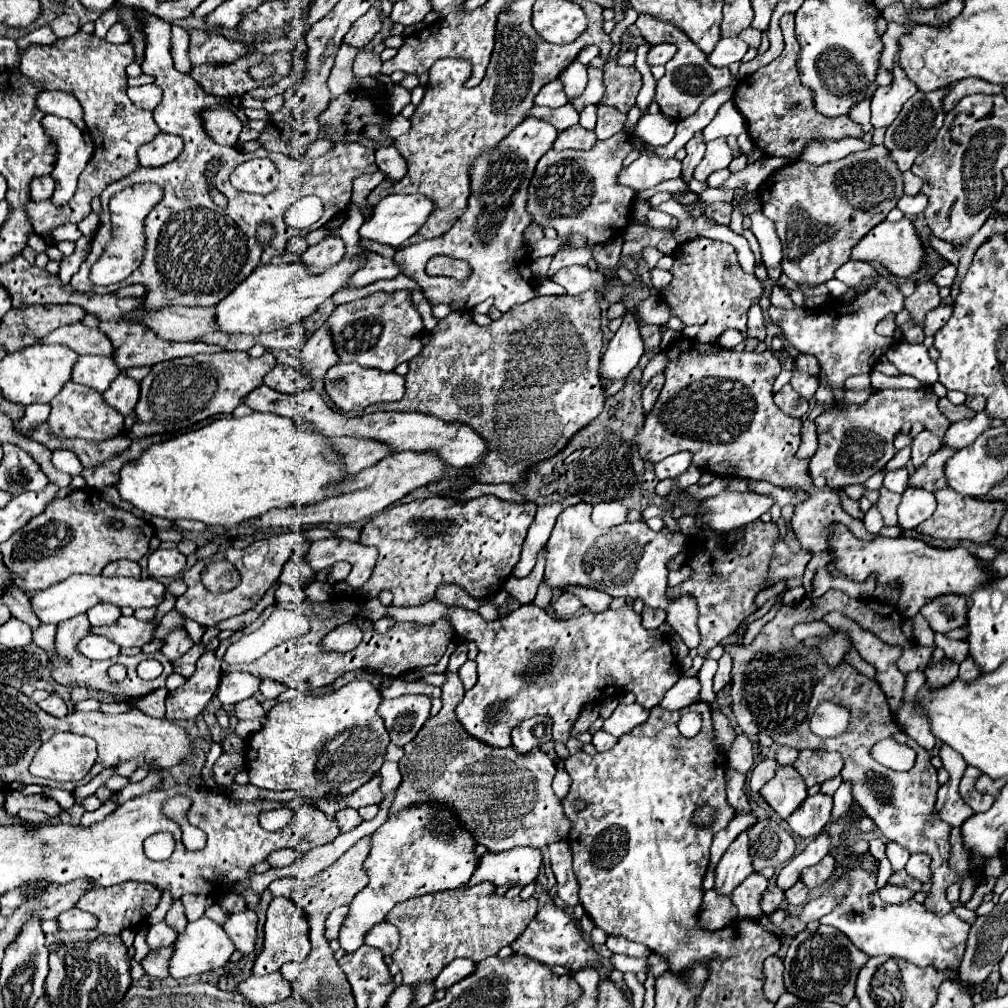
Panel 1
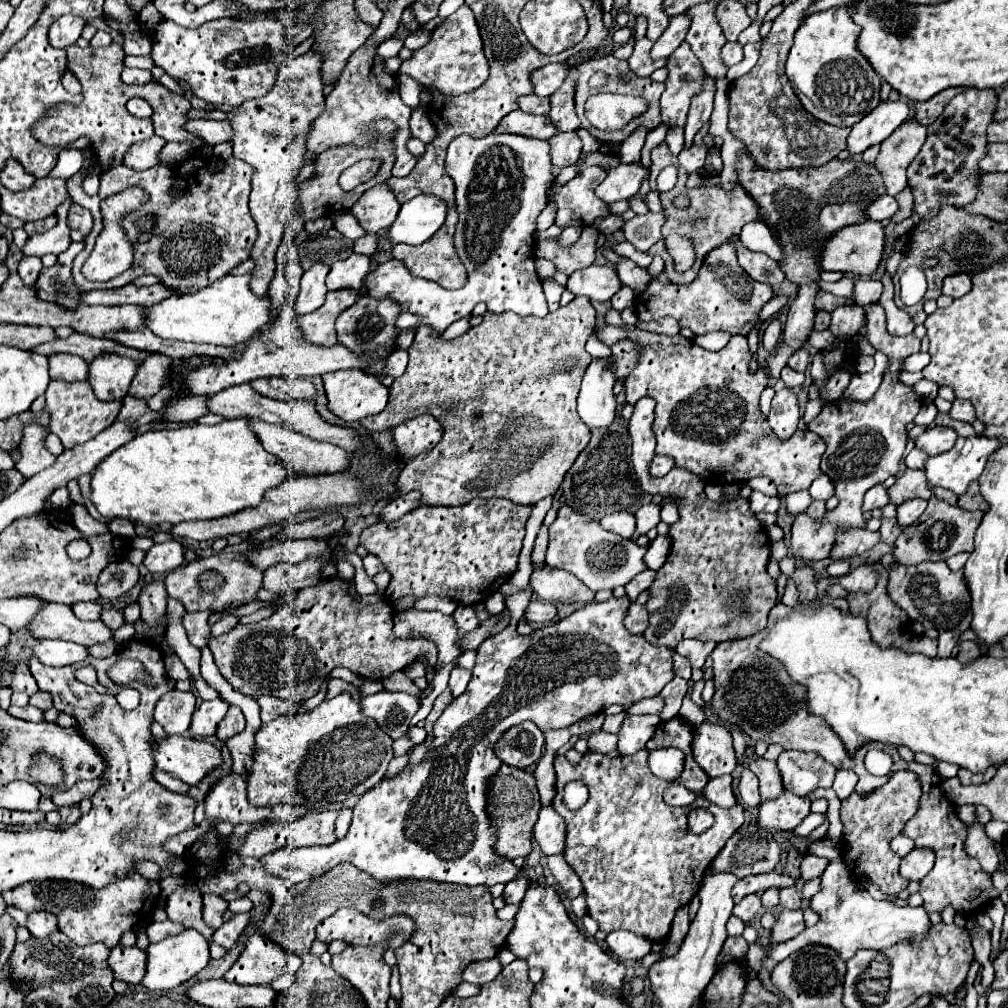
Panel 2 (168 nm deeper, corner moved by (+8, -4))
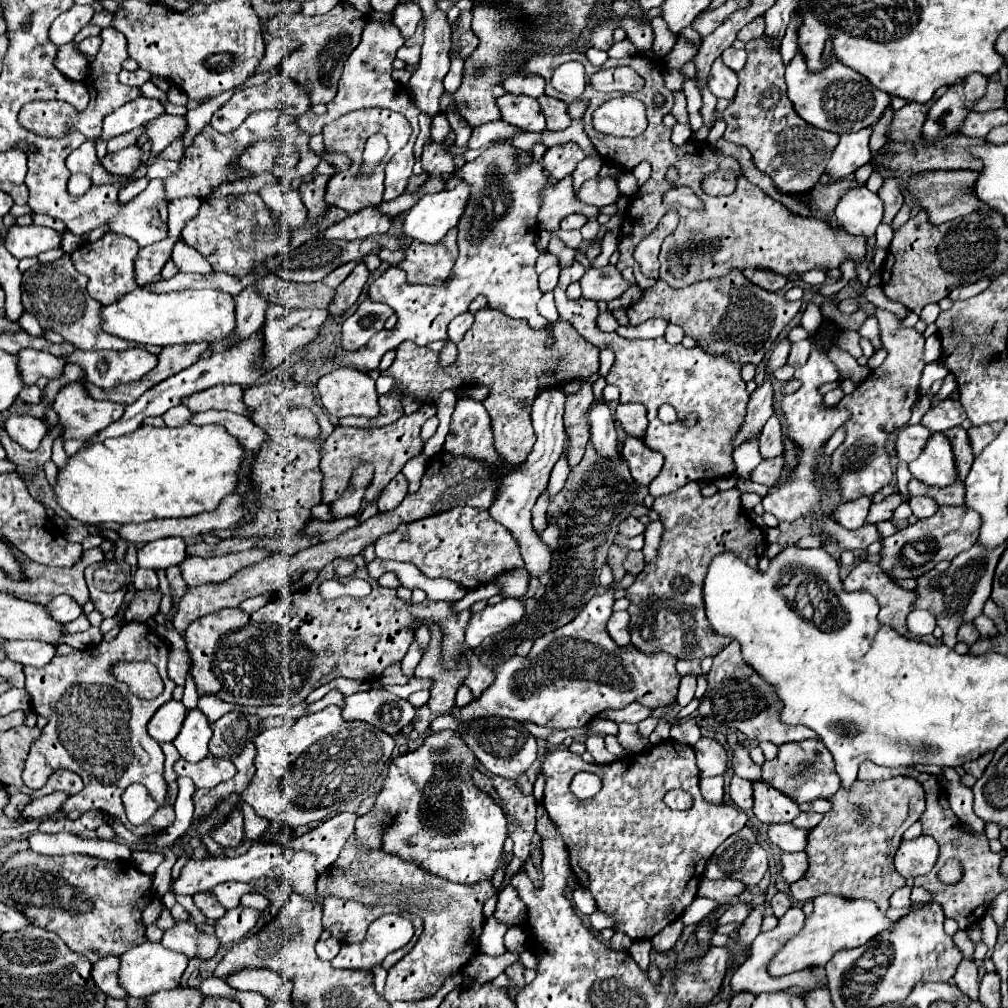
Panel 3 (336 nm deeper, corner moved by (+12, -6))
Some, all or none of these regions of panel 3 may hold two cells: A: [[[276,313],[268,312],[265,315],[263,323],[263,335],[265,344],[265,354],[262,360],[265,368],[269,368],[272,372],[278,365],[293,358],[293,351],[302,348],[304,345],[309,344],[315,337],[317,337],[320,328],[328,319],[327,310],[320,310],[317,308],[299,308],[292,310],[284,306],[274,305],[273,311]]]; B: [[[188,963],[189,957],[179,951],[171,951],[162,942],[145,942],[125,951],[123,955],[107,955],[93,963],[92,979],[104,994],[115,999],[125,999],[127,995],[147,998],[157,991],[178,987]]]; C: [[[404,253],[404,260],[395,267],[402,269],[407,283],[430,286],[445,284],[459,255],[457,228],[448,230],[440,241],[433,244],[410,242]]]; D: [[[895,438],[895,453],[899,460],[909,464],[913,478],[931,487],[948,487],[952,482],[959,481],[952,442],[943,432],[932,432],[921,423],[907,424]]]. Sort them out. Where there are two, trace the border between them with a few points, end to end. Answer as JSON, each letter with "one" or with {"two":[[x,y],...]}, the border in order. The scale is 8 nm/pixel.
{"A":"one","B":{"two":[[119,956],[119,968],[116,971],[116,977],[127,994]]},"C":"one","D":{"two":[[933,432],[924,443],[920,454],[908,463]]}}

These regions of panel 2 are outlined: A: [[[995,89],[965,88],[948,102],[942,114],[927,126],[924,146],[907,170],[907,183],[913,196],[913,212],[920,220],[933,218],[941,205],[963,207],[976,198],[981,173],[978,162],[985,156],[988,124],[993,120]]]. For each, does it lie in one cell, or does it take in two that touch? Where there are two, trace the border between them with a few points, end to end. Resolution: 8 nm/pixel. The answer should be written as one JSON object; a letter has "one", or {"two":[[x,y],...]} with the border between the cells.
{"A":"one"}

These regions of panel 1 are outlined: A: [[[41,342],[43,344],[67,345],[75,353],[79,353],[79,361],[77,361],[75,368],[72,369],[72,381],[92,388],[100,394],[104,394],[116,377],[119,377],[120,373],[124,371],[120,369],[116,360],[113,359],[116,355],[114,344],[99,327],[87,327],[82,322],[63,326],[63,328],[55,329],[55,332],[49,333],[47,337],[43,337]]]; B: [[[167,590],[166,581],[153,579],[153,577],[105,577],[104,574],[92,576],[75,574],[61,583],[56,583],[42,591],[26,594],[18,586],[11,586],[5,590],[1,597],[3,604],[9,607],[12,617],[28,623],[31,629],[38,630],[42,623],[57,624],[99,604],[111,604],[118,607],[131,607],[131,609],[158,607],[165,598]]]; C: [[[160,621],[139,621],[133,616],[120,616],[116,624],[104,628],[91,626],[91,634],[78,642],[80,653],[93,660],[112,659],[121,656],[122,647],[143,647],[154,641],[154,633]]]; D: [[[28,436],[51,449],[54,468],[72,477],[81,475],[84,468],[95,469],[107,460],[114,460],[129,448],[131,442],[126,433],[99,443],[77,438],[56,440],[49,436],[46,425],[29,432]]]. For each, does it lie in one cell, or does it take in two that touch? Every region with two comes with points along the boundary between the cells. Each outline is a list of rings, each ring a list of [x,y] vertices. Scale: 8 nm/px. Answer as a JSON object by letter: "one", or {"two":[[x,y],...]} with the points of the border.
{"A":{"two":[[79,356],[103,355],[113,357]]},"B":{"two":[[29,594],[31,609],[42,622]]},"C":{"two":[[91,634],[96,633],[106,636],[121,647]]},"D":{"two":[[52,450],[56,448],[71,450],[85,467]]}}

